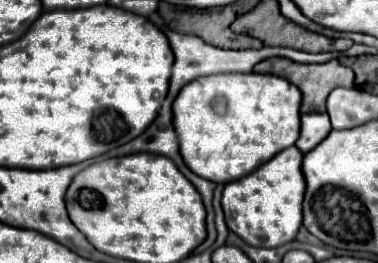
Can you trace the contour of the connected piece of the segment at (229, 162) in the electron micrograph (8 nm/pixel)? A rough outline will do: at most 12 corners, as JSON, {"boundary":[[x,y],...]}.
{"boundary":[[264,73],[174,99],[180,153],[230,183],[300,135],[300,93]]}

